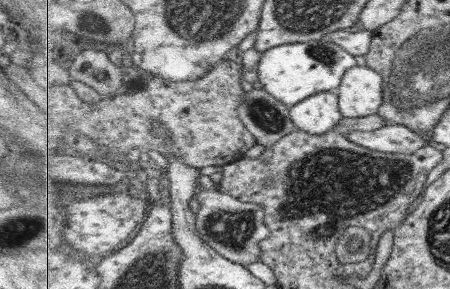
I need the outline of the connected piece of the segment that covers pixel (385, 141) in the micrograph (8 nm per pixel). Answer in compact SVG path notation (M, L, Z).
M402 123L387 125L373 131L351 131L347 135L351 142L382 153L413 154L430 143L424 134L417 134Z

